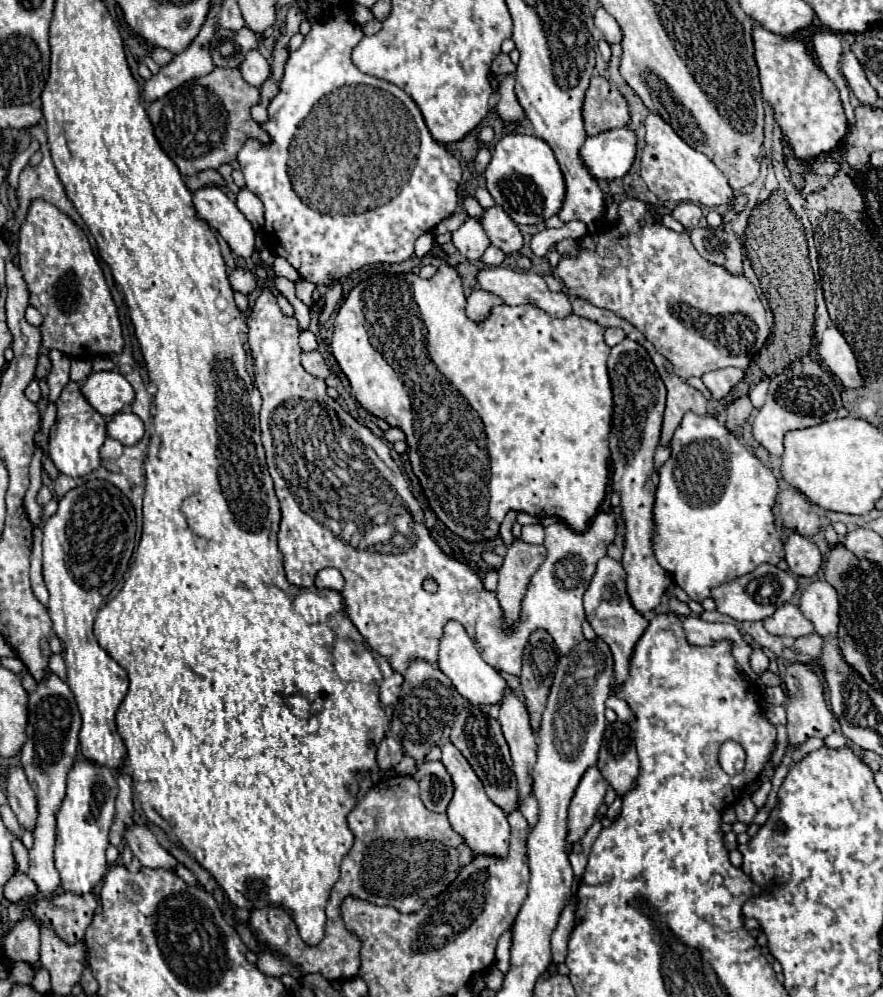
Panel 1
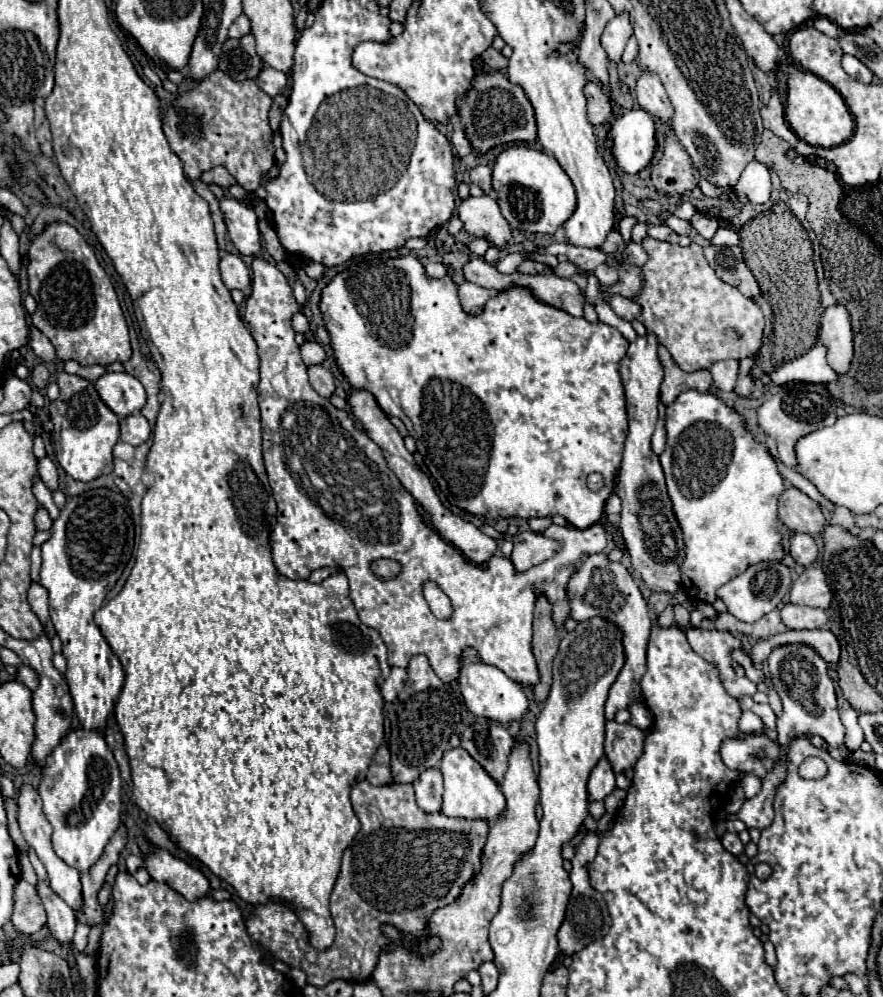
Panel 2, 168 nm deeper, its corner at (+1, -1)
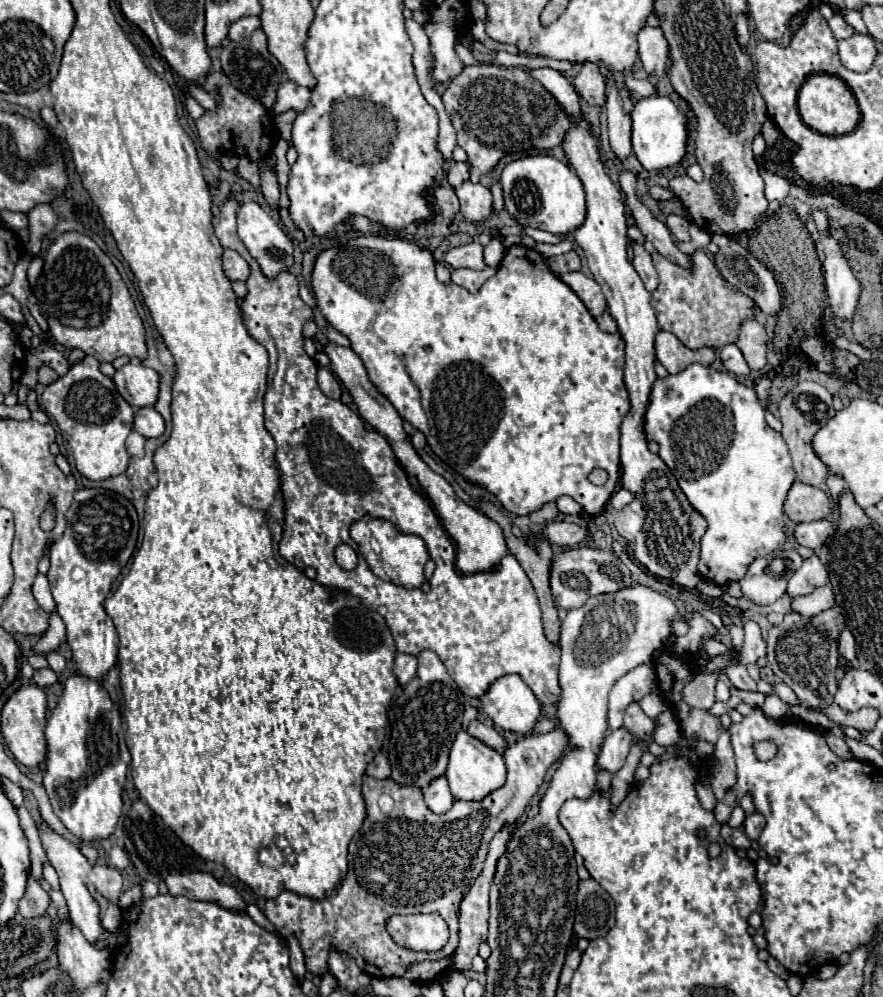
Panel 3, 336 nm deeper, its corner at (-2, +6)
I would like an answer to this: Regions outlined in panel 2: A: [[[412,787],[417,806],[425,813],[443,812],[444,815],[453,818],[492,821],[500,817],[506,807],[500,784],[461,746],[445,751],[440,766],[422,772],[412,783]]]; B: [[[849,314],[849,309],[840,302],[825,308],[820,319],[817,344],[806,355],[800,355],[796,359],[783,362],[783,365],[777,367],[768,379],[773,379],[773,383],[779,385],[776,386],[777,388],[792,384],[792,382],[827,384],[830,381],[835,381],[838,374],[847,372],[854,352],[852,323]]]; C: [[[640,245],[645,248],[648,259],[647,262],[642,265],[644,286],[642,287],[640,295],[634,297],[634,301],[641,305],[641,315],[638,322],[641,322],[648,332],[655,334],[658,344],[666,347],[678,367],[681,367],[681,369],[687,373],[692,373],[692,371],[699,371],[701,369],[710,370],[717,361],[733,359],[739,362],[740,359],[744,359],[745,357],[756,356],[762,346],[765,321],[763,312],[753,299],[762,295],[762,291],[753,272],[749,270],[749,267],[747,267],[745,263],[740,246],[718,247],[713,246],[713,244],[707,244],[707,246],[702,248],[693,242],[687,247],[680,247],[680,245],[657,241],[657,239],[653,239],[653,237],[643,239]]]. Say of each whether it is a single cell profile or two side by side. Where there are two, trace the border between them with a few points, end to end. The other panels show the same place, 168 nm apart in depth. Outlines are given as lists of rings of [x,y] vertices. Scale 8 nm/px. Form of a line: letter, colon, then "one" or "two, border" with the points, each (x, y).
A: two, border (439, 767), (443, 782), (441, 811)
B: two, border (818, 342), (822, 342), (827, 350), (825, 355), (826, 362), (838, 373)
C: two, border (704, 248), (704, 258), (714, 272), (721, 279), (735, 286), (752, 299)

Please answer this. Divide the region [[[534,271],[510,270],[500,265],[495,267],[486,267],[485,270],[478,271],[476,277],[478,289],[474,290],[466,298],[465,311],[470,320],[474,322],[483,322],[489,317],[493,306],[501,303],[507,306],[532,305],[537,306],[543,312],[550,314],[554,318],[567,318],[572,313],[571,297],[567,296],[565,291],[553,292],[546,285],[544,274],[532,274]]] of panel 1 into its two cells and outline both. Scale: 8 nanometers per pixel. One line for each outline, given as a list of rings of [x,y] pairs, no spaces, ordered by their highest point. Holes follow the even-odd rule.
[[[500,265],[486,267],[485,270],[481,269],[478,271],[478,276],[476,277],[478,289],[499,296],[507,306],[537,306],[540,310],[543,310],[543,312],[550,314],[550,316],[554,318],[567,318],[570,314],[573,314],[571,297],[567,296],[565,291],[550,291],[549,287],[546,285],[544,274],[541,273],[541,276],[538,276],[538,274],[532,274],[533,272],[532,270],[510,270],[510,268],[501,267]]]
[[[477,289],[466,298],[465,311],[470,320],[483,322],[489,317],[493,306],[503,303],[499,296],[485,290]]]

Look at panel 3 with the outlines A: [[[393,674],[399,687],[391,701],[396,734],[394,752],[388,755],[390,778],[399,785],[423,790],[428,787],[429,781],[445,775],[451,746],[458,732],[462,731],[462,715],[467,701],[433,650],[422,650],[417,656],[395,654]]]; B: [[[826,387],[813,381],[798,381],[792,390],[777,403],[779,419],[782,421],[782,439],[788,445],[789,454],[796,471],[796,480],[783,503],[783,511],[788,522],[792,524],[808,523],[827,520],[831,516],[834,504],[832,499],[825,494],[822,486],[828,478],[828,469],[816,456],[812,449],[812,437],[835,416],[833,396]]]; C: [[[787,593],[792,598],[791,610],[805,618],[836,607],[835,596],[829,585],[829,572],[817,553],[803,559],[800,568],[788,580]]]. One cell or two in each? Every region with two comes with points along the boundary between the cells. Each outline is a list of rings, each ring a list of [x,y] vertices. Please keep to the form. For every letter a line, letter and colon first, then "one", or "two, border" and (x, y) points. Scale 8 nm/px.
A: two, border (417, 656), (415, 674), (399, 687)
B: two, border (796, 479), (809, 485), (821, 486)
C: two, border (828, 585), (819, 586), (807, 594), (795, 596), (792, 599)

